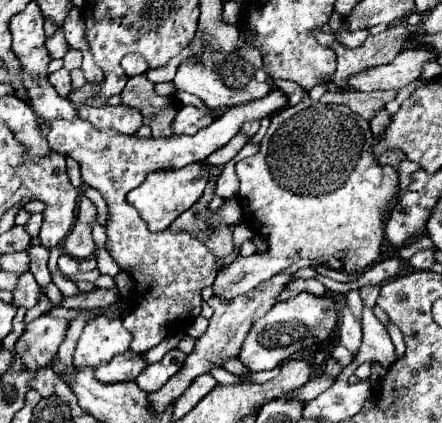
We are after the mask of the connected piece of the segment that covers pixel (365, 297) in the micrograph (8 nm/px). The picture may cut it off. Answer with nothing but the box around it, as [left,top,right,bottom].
[360,284,378,310]

